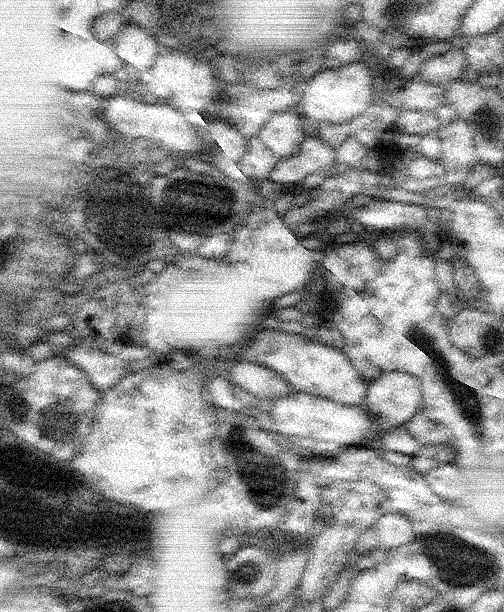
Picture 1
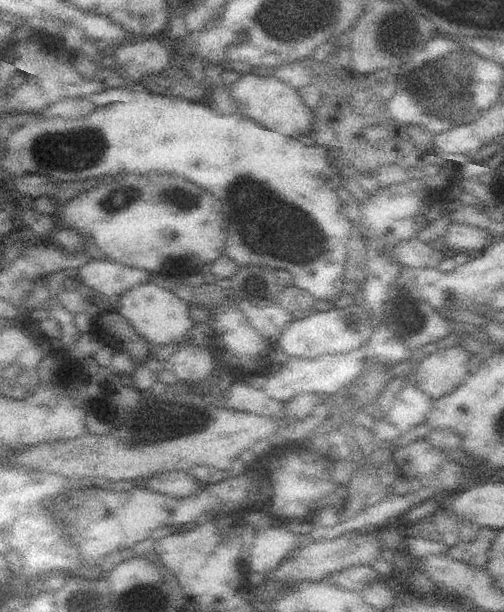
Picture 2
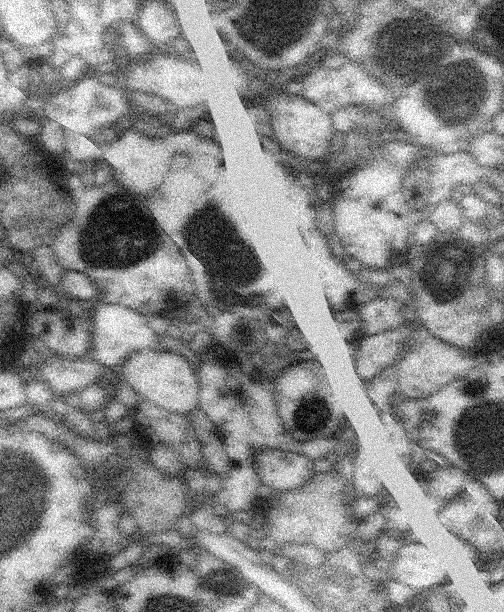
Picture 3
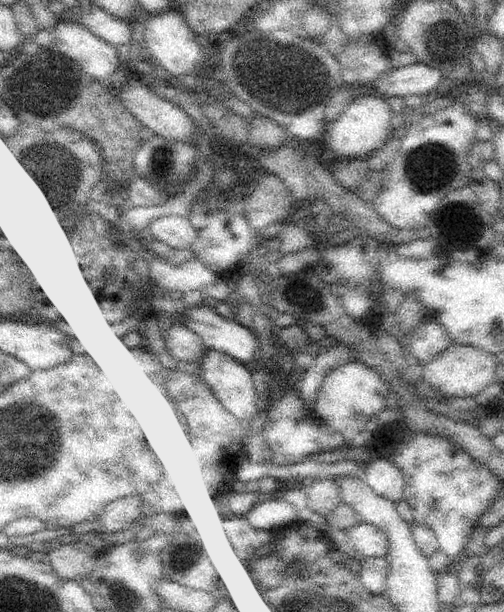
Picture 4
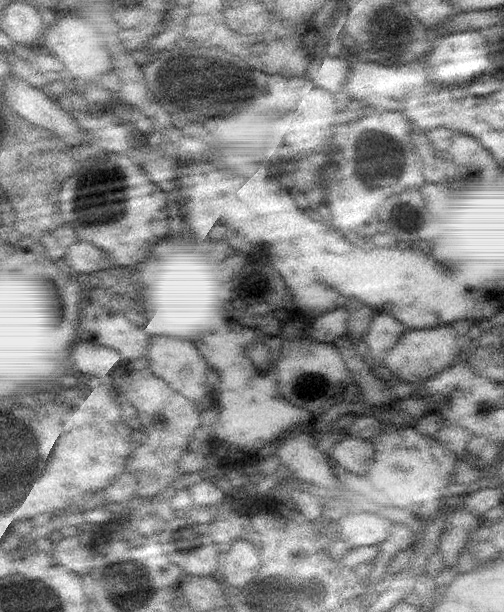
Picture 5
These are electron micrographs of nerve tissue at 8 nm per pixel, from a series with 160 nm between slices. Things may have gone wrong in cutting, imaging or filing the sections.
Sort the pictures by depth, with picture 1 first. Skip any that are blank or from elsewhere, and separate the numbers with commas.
1, 4, 5, 3, 2

